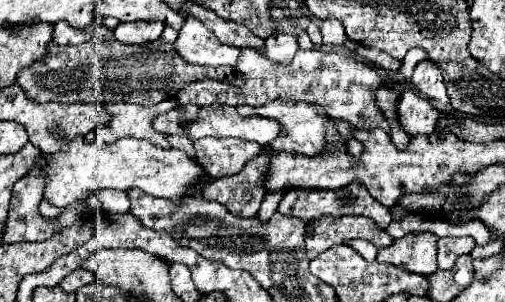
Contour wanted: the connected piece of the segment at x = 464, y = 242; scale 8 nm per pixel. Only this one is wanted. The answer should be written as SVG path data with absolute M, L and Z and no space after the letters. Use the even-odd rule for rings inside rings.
M442 237L438 239L438 267L452 269L458 257L468 255L476 247L472 237Z

